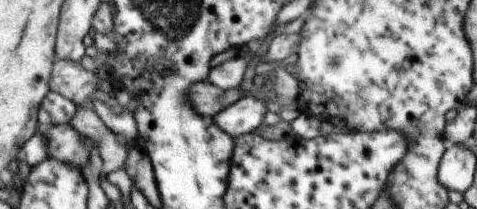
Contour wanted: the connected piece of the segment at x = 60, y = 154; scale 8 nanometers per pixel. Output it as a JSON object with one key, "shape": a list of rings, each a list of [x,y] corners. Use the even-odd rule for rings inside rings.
{"shape":[[[71,125],[49,126],[46,136],[50,137],[49,155],[81,171],[87,161],[88,150],[84,139]]]}

